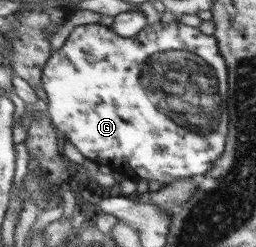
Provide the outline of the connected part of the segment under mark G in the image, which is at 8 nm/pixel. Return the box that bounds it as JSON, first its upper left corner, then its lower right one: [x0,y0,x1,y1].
[41,20,230,187]

